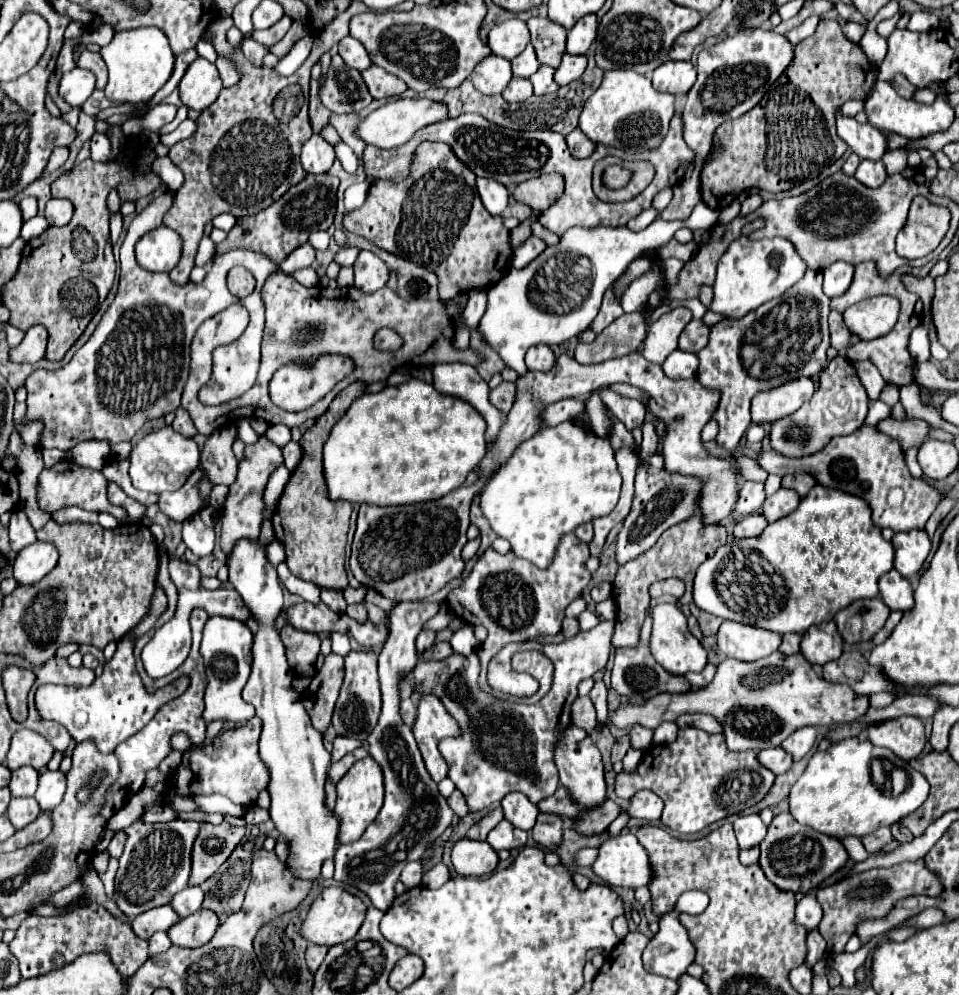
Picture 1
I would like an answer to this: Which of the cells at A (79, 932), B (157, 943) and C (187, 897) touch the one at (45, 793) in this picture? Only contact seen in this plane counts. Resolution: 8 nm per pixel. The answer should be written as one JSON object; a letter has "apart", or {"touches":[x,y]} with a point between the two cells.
{"A":"apart","B":"apart","C":"apart"}

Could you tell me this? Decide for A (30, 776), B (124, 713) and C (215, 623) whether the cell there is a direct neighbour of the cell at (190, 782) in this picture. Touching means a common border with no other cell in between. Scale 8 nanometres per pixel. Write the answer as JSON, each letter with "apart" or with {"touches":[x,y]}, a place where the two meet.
{"A":"apart","B":"apart","C":{"touches":[243,721]}}

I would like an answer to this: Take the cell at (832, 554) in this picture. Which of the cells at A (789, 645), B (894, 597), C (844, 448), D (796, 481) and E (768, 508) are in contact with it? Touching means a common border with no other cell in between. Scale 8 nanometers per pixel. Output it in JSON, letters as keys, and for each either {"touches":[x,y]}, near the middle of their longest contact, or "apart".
{"A":{"touches":[792,632]},"B":{"touches":[879,579]},"C":{"touches":[857,496]},"D":{"touches":[809,491]},"E":{"touches":[786,514]}}

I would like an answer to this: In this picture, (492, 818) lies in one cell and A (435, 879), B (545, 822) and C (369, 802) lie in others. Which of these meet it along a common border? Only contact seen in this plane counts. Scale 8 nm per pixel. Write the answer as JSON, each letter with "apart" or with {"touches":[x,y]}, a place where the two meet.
{"A":"apart","B":"apart","C":"apart"}

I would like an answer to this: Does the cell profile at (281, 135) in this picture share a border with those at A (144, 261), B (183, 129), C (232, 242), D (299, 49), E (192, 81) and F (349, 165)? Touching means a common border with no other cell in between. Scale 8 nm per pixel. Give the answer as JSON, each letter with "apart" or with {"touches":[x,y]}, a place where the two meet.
{"A":{"touches":[181,244]},"B":{"touches":[187,137]},"C":{"touches":[275,201]},"D":{"touches":[300,66]},"E":{"touches":[213,102]},"F":"apart"}

